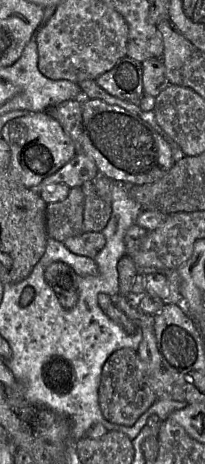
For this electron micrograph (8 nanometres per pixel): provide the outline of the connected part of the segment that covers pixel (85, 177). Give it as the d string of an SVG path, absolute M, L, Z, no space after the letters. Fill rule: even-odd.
M84 154L76 155L56 173L44 179L35 189L41 192L51 184L66 184L69 187L81 187L86 181L93 179L99 170L95 161Z

